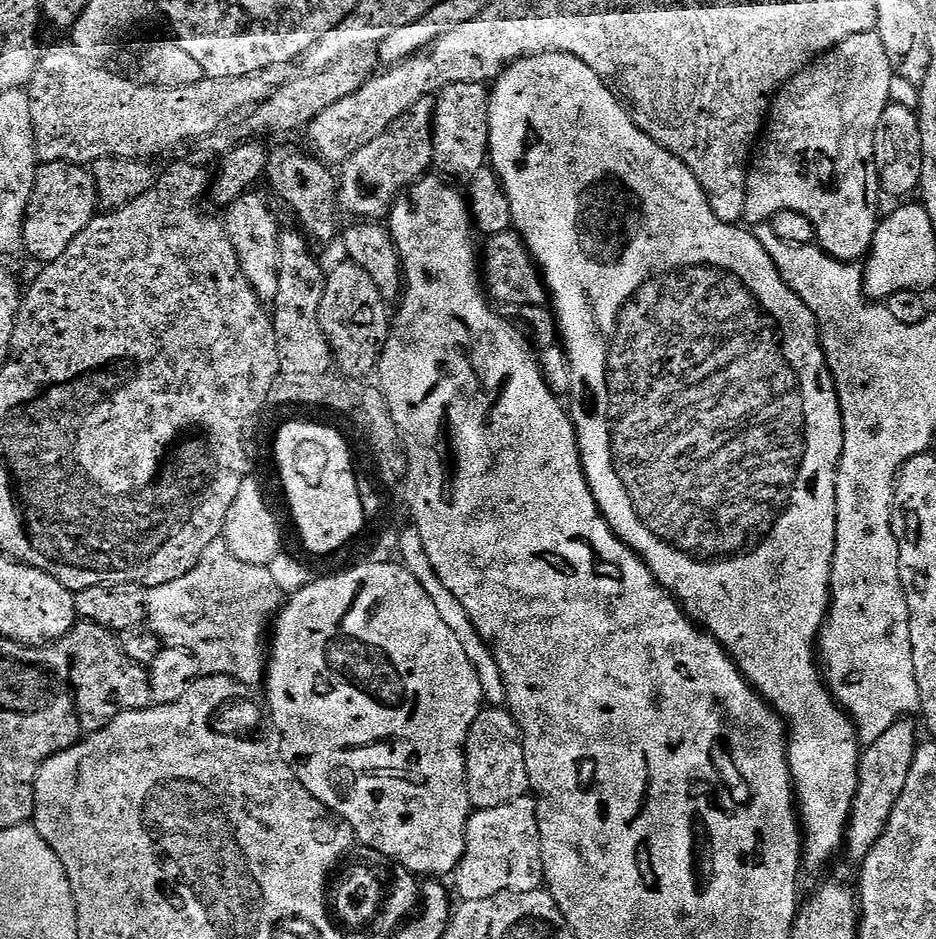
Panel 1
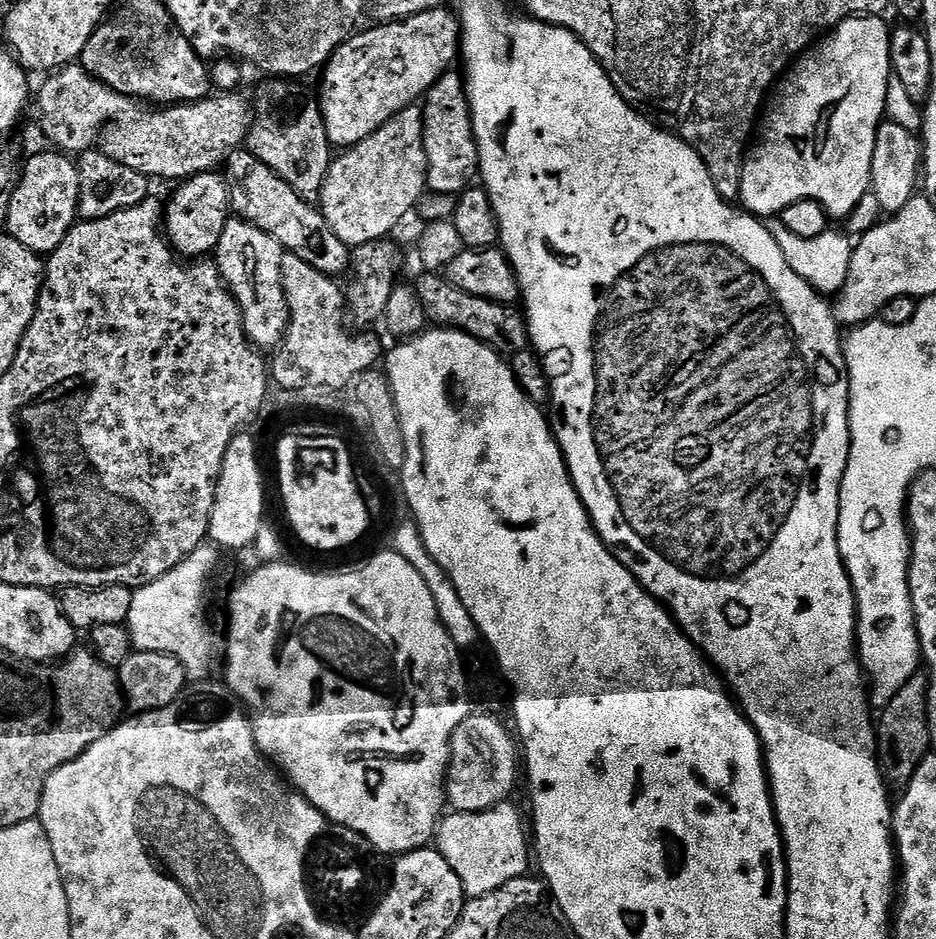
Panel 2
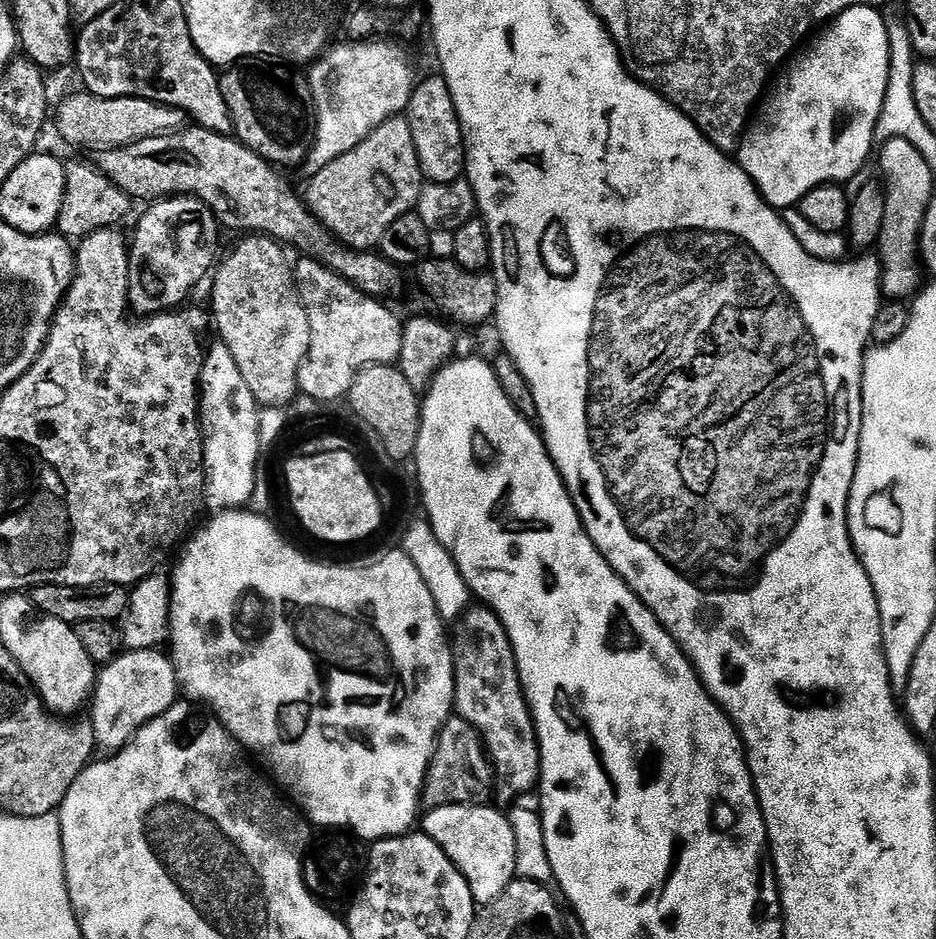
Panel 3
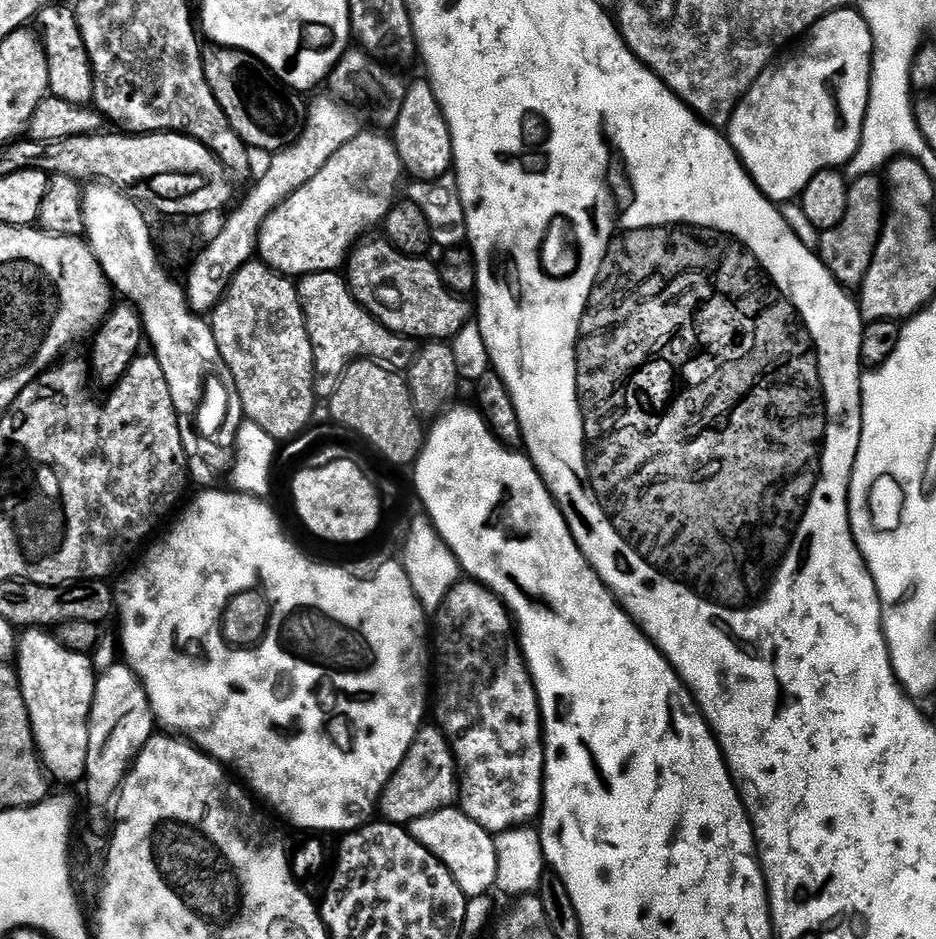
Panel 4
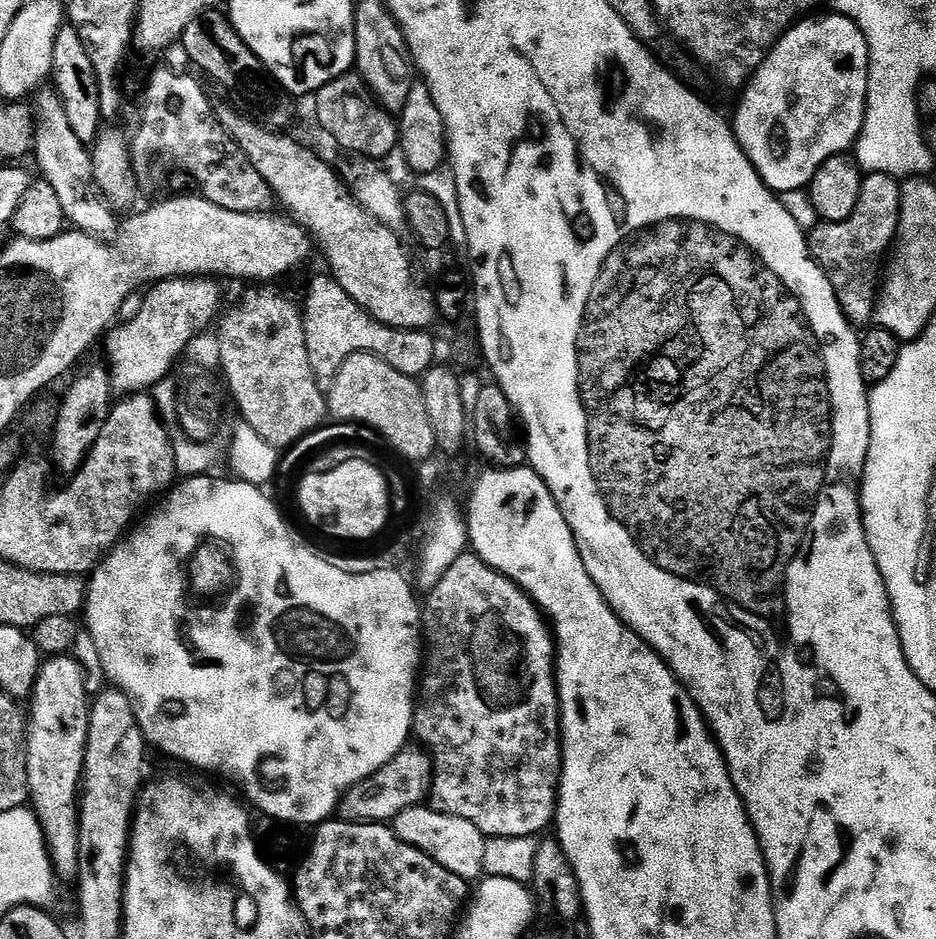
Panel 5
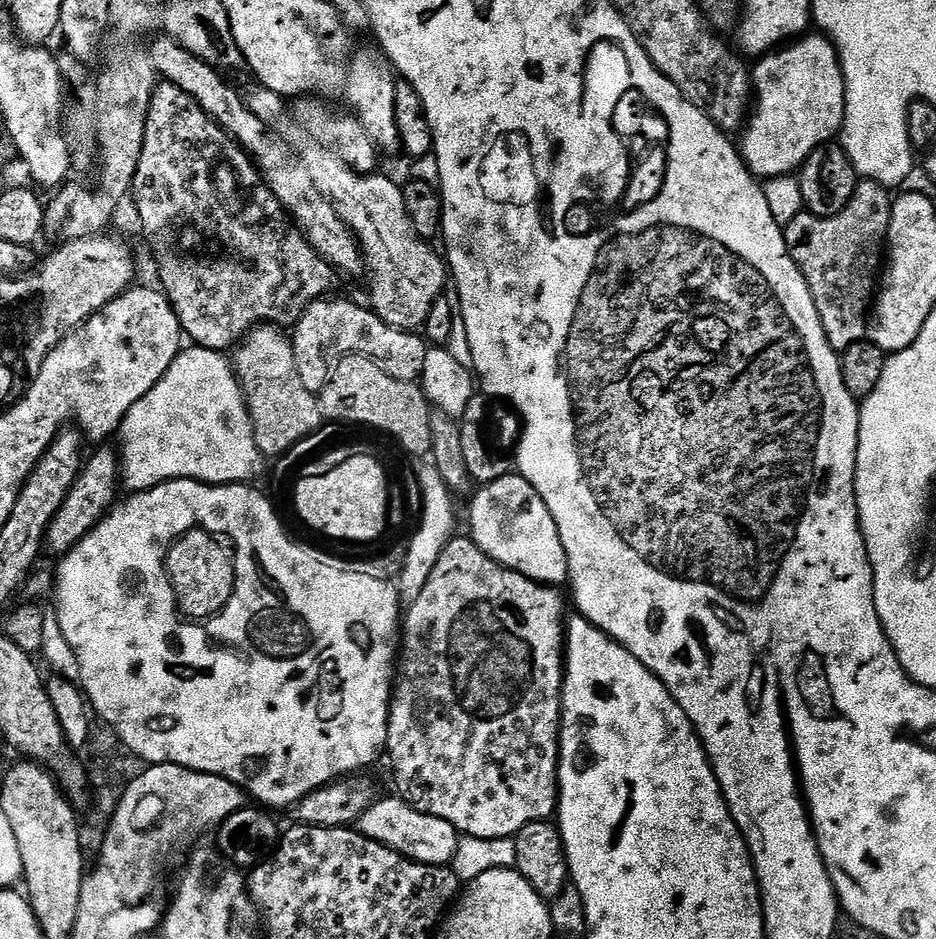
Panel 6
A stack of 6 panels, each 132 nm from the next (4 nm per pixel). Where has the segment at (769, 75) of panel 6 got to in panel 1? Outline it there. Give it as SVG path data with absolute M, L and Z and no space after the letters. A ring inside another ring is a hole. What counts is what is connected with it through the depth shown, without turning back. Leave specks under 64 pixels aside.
M875 30L854 34L850 38L846 38L846 42L842 42L838 47L822 53L807 68L801 68L797 76L787 80L780 87L780 91L776 93L776 99L772 102L770 119L766 124L767 131L763 133L762 139L759 141L758 151L755 153L748 170L744 220L747 223L750 222L749 225L755 226L771 221L772 216L782 210L798 210L798 214L806 214L806 218L810 218L810 222L816 231L816 244L823 248L828 255L836 260L845 262L863 261L867 257L869 250L872 249L872 239L876 233L876 225L878 223L876 211L880 208L880 200L882 201L880 175L876 172L870 145L872 143L872 135L876 133L878 118L882 118L882 110L886 110L886 106L893 99L892 84L894 85L894 77L892 75L892 67L890 66L890 58L886 58L886 49L882 46L882 38L878 38Z

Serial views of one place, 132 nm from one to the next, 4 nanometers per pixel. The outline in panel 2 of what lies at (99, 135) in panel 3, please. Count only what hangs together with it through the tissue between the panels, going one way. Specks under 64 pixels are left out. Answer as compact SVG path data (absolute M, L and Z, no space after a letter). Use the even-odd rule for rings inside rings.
M233 90L195 102L164 106L137 120L117 120L101 132L98 148L114 158L114 162L122 162L122 166L130 166L130 170L138 170L138 174L149 178L157 176L160 180L183 182L199 172L219 169L247 141L254 119L249 101L247 104L240 94Z

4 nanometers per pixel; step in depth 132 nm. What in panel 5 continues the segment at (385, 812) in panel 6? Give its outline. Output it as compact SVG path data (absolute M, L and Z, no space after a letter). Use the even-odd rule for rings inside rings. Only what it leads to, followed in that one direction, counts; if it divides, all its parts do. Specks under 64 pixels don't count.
M421 806L406 810L402 817L402 839L406 844L413 844L418 850L434 858L446 870L458 874L458 878L476 882L485 875L488 858L489 841L474 826L474 822L466 822L466 818L451 816L447 810L435 812L429 806Z

